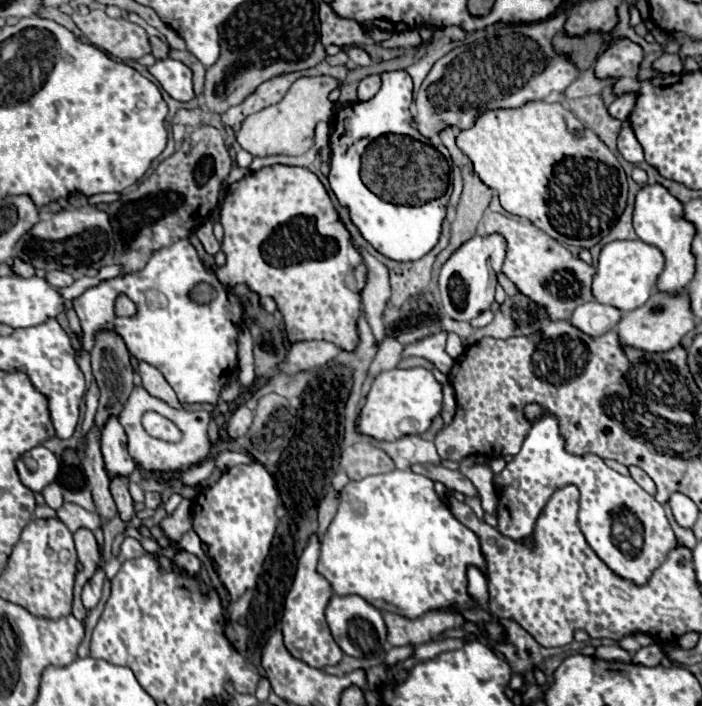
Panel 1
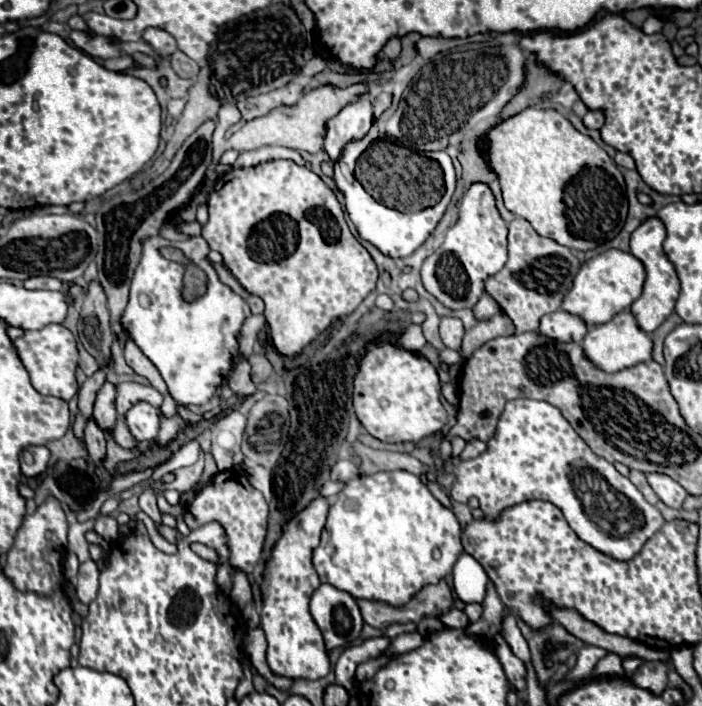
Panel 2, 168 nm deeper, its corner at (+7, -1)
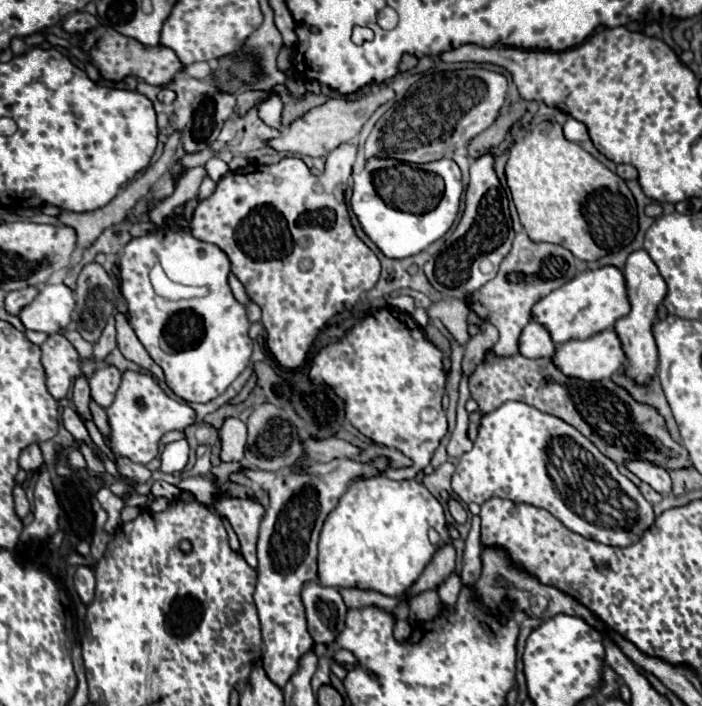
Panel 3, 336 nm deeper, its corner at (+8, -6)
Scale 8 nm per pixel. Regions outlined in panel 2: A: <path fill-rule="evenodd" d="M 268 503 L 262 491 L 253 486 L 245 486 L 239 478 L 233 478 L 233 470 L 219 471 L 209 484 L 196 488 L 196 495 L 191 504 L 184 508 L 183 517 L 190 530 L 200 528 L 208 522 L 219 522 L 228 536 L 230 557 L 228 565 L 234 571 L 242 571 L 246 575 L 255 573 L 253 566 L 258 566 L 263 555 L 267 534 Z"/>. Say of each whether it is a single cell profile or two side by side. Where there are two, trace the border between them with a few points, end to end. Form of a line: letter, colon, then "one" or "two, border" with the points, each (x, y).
A: one

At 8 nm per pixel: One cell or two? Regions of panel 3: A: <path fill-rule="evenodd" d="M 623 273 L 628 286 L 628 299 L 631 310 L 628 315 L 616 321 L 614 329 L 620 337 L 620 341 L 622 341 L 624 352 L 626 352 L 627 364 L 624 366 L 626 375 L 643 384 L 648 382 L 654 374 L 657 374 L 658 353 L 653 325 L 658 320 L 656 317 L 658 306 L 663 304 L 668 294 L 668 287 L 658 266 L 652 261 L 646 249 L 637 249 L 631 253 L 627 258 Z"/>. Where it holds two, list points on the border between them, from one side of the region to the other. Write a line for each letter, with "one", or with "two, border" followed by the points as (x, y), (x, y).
A: one

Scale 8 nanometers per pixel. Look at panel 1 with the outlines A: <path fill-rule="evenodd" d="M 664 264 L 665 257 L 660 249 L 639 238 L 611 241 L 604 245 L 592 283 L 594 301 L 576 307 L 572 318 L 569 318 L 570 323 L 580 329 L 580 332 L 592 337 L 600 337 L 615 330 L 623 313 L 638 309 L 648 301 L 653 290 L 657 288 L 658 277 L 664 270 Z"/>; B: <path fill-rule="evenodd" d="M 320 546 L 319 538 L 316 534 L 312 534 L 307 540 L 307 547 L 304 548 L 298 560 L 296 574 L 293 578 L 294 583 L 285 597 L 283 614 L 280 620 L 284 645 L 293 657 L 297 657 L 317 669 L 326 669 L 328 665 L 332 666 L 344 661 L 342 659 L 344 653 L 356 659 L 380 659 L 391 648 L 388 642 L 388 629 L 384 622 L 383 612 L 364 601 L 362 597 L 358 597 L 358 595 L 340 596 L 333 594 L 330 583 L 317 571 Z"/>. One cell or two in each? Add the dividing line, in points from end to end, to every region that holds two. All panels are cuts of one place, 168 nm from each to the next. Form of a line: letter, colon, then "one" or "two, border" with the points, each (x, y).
A: two, border (594, 300), (611, 304), (623, 312)
B: two, border (333, 594), (324, 609), (325, 620), (333, 640), (343, 653)

